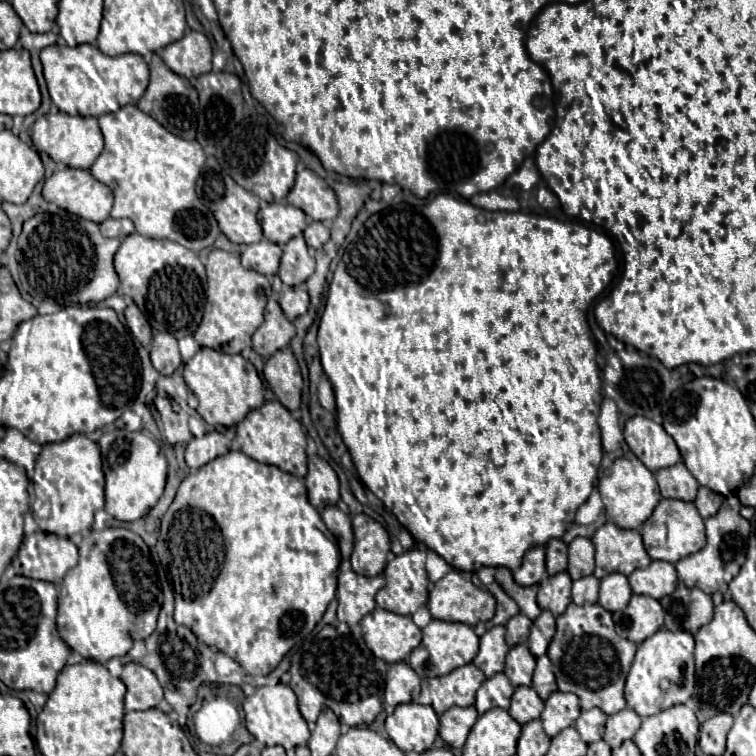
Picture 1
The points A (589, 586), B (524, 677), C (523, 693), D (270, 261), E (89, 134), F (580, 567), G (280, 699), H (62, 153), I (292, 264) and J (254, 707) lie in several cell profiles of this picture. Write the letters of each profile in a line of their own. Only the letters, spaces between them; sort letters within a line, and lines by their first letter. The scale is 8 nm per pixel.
A
B
C
D
E H
F
G J
I

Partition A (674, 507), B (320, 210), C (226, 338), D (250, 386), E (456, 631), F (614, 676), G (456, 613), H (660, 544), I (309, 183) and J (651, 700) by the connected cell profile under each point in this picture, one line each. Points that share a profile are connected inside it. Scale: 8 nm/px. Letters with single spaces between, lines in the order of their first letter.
A H
B I
C
D
E
F
G
J

